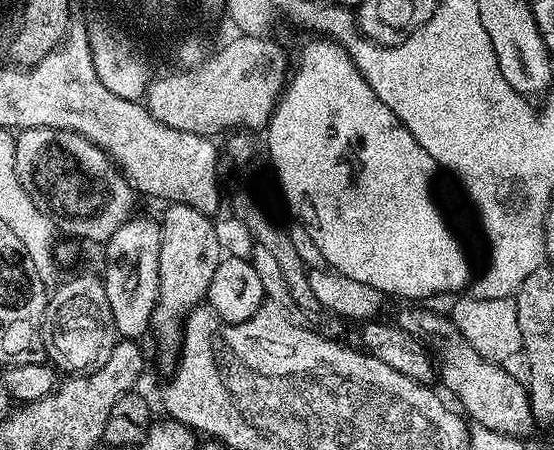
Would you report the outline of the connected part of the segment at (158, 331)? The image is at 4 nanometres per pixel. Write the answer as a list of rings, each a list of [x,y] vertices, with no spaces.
[[[173,203],[163,208],[164,216],[159,216],[160,252],[158,253],[158,293],[151,320],[150,335],[156,338],[160,346],[160,359],[168,365],[175,364],[180,349],[182,328],[188,314],[205,302],[211,278],[222,258],[222,248],[218,245],[218,233],[214,233],[214,222],[209,216],[202,214],[185,203]]]

